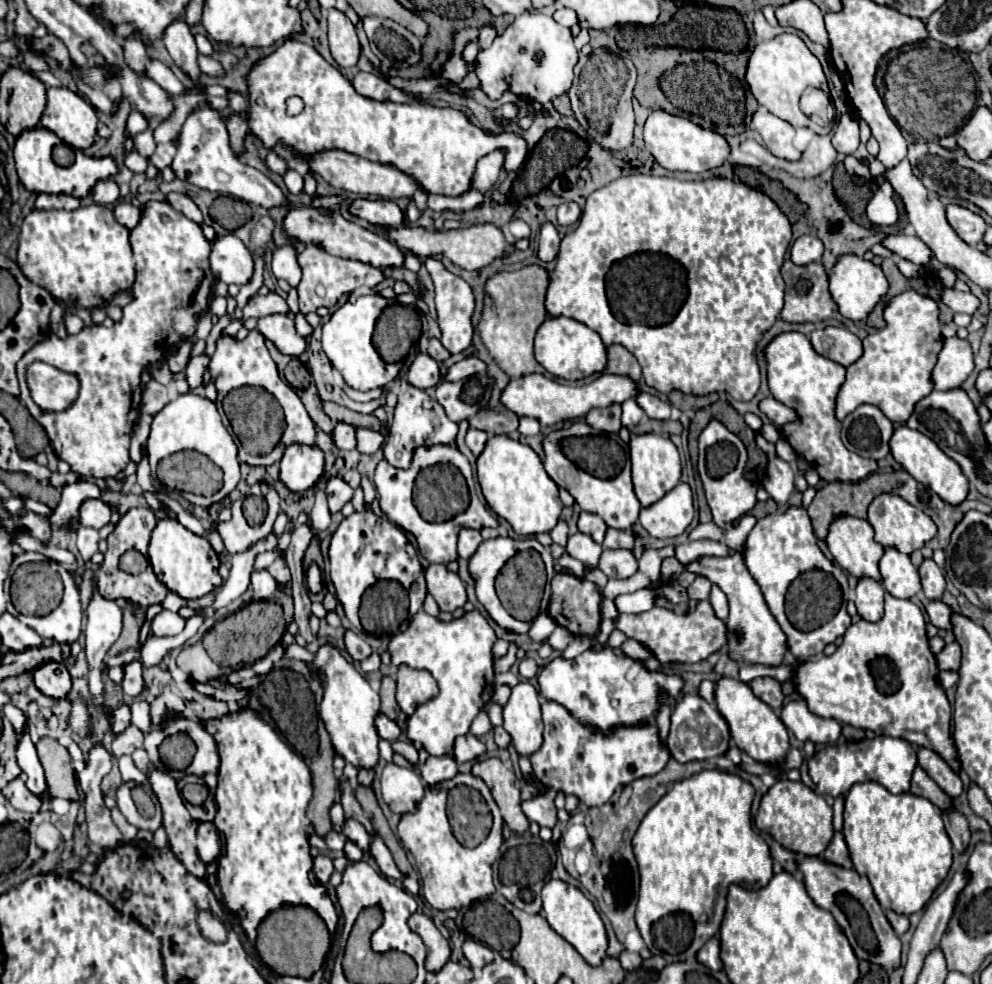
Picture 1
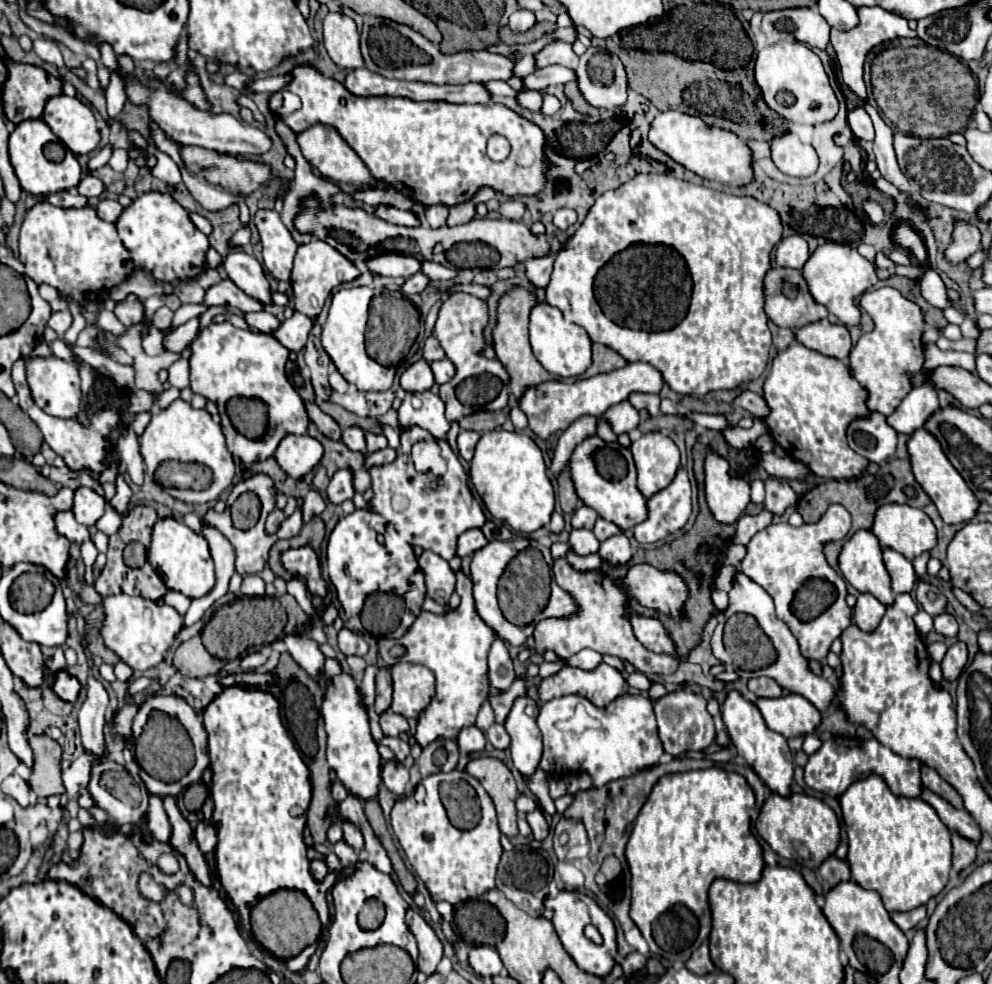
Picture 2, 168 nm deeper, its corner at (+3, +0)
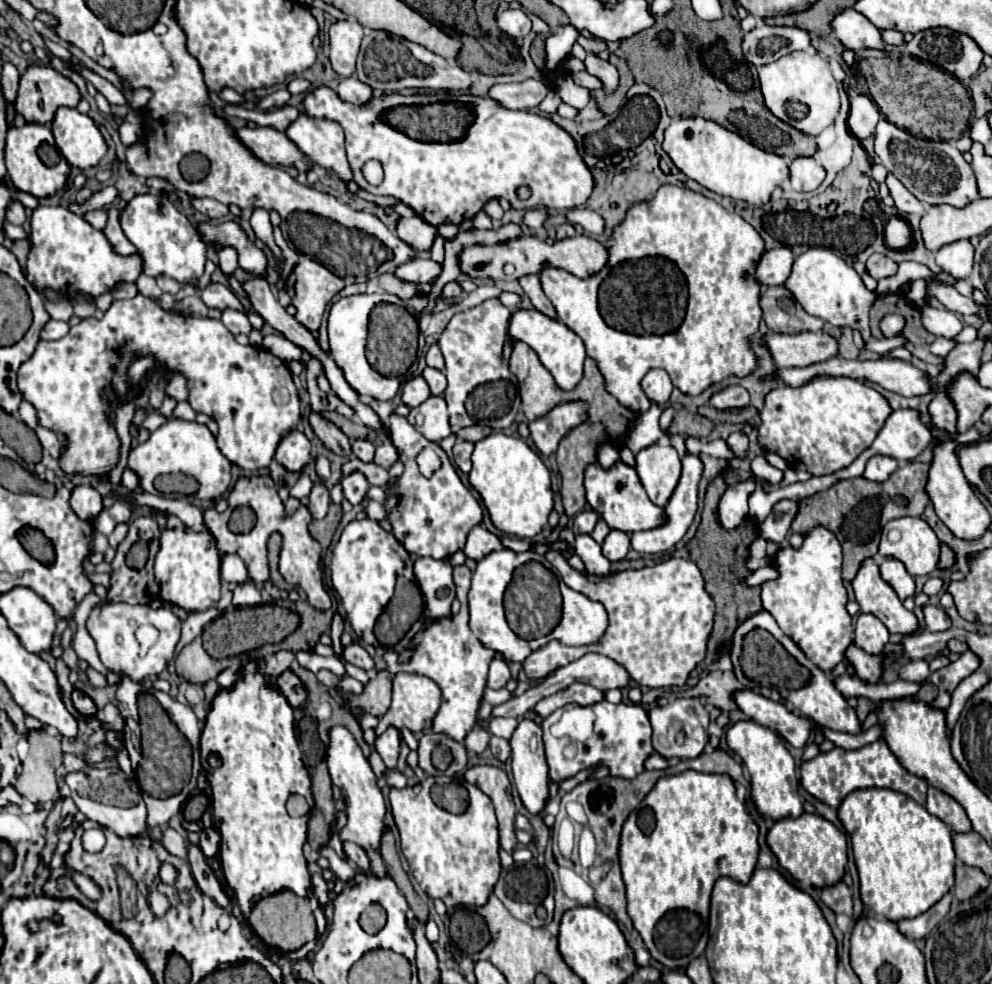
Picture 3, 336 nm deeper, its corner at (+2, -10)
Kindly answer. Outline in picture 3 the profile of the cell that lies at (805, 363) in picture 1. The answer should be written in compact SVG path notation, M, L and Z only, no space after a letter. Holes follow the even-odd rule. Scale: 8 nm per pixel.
M814 377L810 385L800 385L798 389L790 389L788 385L772 389L764 399L764 409L760 411L760 427L758 441L766 451L778 453L786 459L788 467L808 471L814 477L832 475L844 467L848 467L864 449L868 449L882 429L884 421L892 413L888 401L874 389L866 387L858 379L850 377Z

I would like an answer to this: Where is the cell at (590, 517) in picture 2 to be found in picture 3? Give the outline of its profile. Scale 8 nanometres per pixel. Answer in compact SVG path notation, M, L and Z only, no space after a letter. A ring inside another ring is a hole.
M582 511L574 517L574 525L572 525L572 531L576 535L580 533L592 533L594 525L598 523L598 515L594 511Z

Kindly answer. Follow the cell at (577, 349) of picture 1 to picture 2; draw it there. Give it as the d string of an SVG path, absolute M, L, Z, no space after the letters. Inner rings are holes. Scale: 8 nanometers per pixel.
M539 303L531 309L529 333L533 353L549 373L559 377L577 377L583 375L591 365L591 339L587 331L575 323L567 323L561 311L551 307L549 303Z

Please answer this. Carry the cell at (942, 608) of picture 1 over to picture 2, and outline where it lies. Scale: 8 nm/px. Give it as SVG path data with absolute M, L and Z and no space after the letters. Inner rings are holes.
M949 613L937 615L937 617L935 617L935 631L941 633L941 635L945 635L945 637L957 637L959 627L957 627L955 617L949 615Z

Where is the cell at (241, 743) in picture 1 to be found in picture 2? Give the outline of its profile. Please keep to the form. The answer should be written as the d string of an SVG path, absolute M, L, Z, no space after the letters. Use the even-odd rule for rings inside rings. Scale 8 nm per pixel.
M231 685L225 687L203 711L203 723L209 733L209 759L213 771L211 797L215 801L213 823L217 827L217 873L219 881L233 901L235 909L241 915L240 925L245 931L251 931L251 907L277 889L297 889L305 891L319 915L322 927L329 926L331 915L326 900L327 892L337 882L338 874L329 872L326 880L315 881L309 869L307 845L303 841L306 829L306 815L291 815L291 809L297 805L307 811L311 801L311 781L307 763L291 739L287 727L281 721L281 705L279 701L265 691Z

